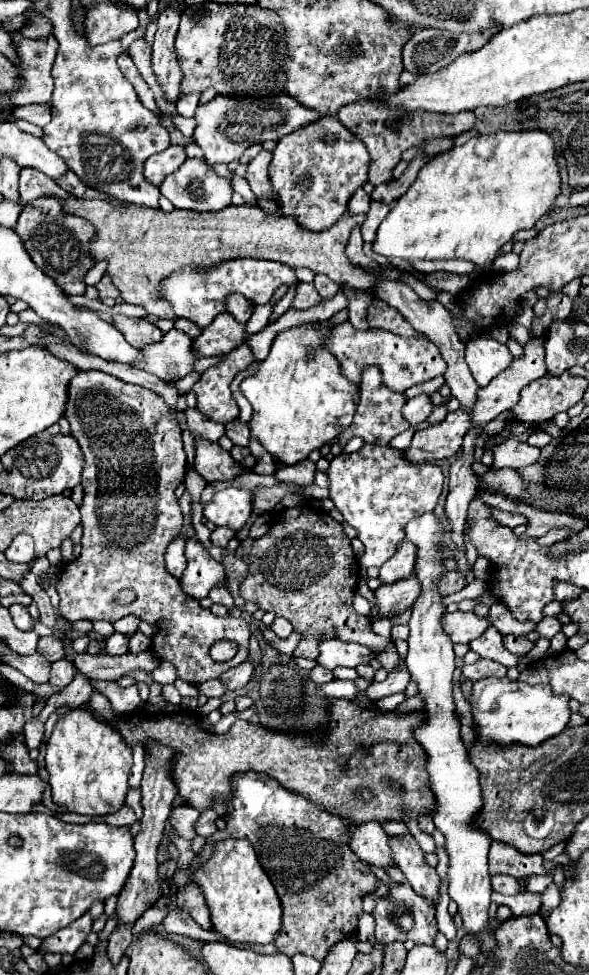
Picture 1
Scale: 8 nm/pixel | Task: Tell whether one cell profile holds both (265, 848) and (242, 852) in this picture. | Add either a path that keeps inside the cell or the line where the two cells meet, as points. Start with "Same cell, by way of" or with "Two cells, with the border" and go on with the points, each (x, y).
Two cells, with the border (204, 863), (211, 858), (219, 841), (229, 840), (231, 837), (233, 839), (246, 839), (254, 847), (259, 863), (275, 887)

